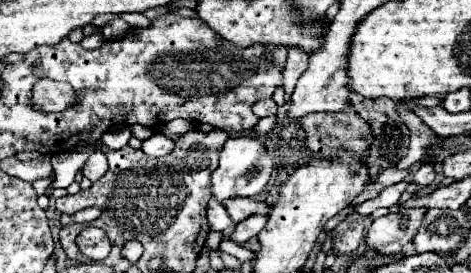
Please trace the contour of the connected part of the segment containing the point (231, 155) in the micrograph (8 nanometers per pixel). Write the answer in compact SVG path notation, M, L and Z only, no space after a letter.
M231 136L221 152L219 166L211 174L211 196L219 202L229 198L245 198L245 196L257 196L265 184L269 182L269 176L273 172L273 160L265 152L263 144L253 136Z

